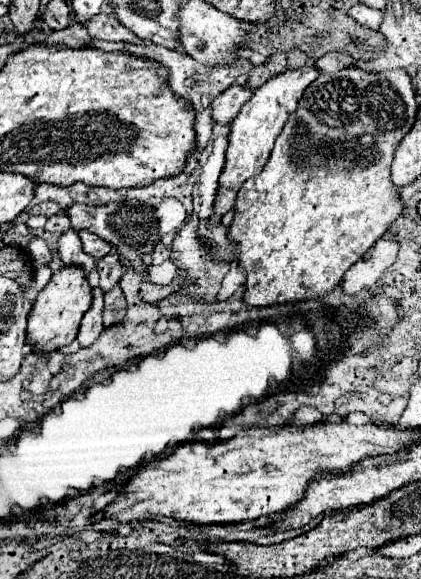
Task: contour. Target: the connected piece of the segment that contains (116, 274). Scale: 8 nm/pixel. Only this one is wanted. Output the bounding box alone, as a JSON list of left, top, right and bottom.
[96,254,126,292]

